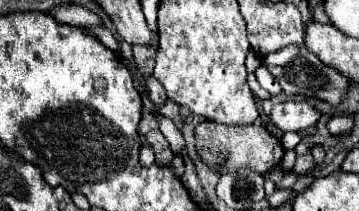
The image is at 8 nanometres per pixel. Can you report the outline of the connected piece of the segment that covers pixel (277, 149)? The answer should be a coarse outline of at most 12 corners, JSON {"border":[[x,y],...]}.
{"border":[[262,125],[196,127],[202,159],[220,173],[276,167],[282,143]]}

